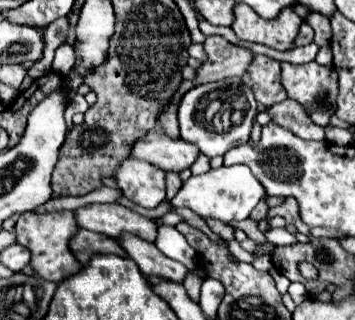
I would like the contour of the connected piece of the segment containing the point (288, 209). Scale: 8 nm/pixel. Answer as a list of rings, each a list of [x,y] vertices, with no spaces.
[[[286,198],[286,202],[282,206],[270,208],[270,218],[272,216],[300,216],[298,214],[298,202],[294,198]]]

